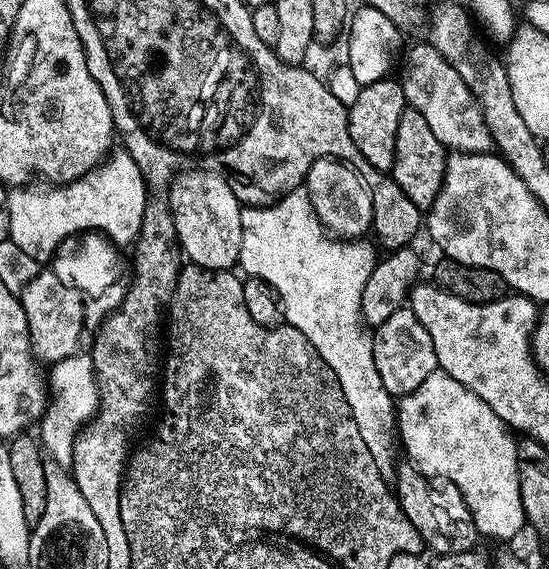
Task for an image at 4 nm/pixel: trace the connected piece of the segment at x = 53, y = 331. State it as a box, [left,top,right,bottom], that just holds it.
[20,268,123,364]

